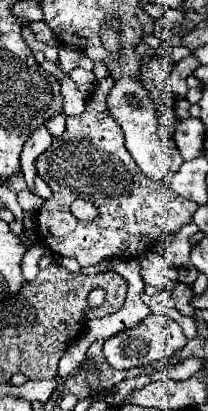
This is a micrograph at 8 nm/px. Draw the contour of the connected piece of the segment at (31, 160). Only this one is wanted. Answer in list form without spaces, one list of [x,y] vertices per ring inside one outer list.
[[[42,126],[42,130],[36,130],[30,140],[26,142],[24,150],[22,150],[22,156],[20,156],[20,162],[22,162],[22,174],[26,178],[26,184],[28,184],[28,190],[32,192],[34,190],[34,178],[38,176],[38,170],[36,170],[36,160],[50,148],[52,144],[52,136],[50,132]]]

